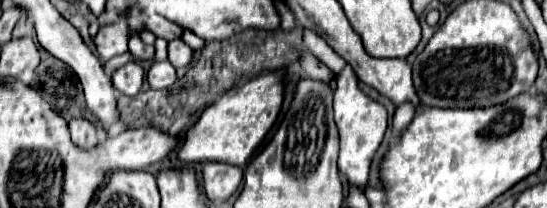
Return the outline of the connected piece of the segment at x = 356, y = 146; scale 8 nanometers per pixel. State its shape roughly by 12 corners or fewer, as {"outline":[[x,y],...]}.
{"outline":[[353,68],[337,74],[339,172],[366,185],[387,110],[361,92]]}

